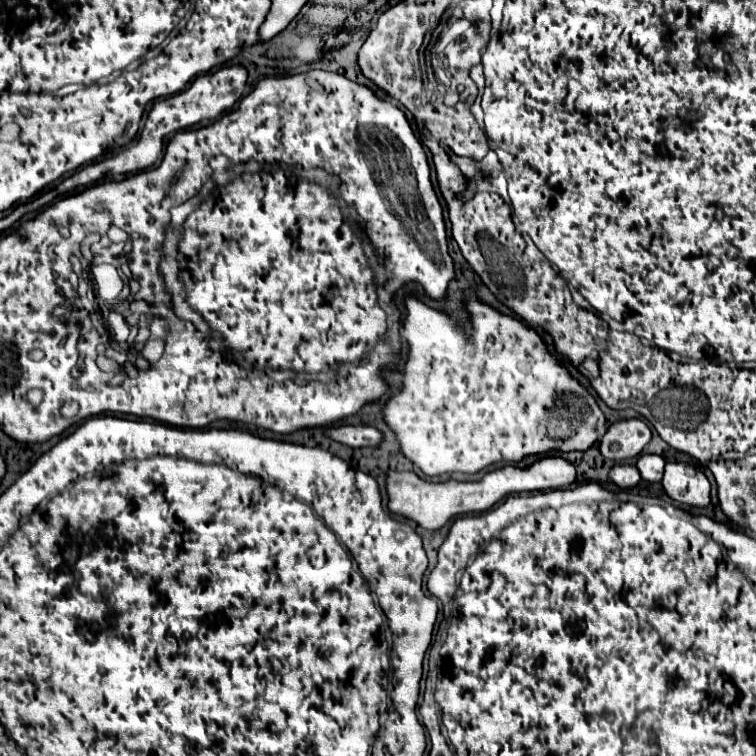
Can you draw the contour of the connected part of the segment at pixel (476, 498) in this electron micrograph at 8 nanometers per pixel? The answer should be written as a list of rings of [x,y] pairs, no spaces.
[[[548,456],[544,460],[538,460],[530,468],[516,468],[516,466],[504,466],[500,470],[488,472],[478,482],[426,482],[420,480],[414,472],[386,472],[386,494],[388,494],[388,510],[392,514],[400,514],[416,524],[420,524],[426,530],[440,530],[446,526],[448,520],[460,514],[472,514],[472,512],[486,512],[496,502],[500,502],[508,494],[520,494],[520,492],[544,492],[544,490],[558,490],[568,488],[576,480],[576,470],[570,462],[564,458]]]

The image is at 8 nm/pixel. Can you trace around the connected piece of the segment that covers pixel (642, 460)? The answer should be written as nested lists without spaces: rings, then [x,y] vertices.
[[[642,454],[636,462],[636,468],[640,472],[640,478],[644,482],[660,482],[662,480],[662,472],[664,472],[664,458],[656,456],[656,454]]]

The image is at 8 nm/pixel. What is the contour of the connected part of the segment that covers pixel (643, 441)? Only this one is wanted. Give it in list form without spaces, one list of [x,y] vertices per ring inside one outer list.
[[[622,420],[606,430],[604,438],[600,440],[600,452],[608,460],[622,462],[640,456],[648,442],[650,430],[642,420]]]

